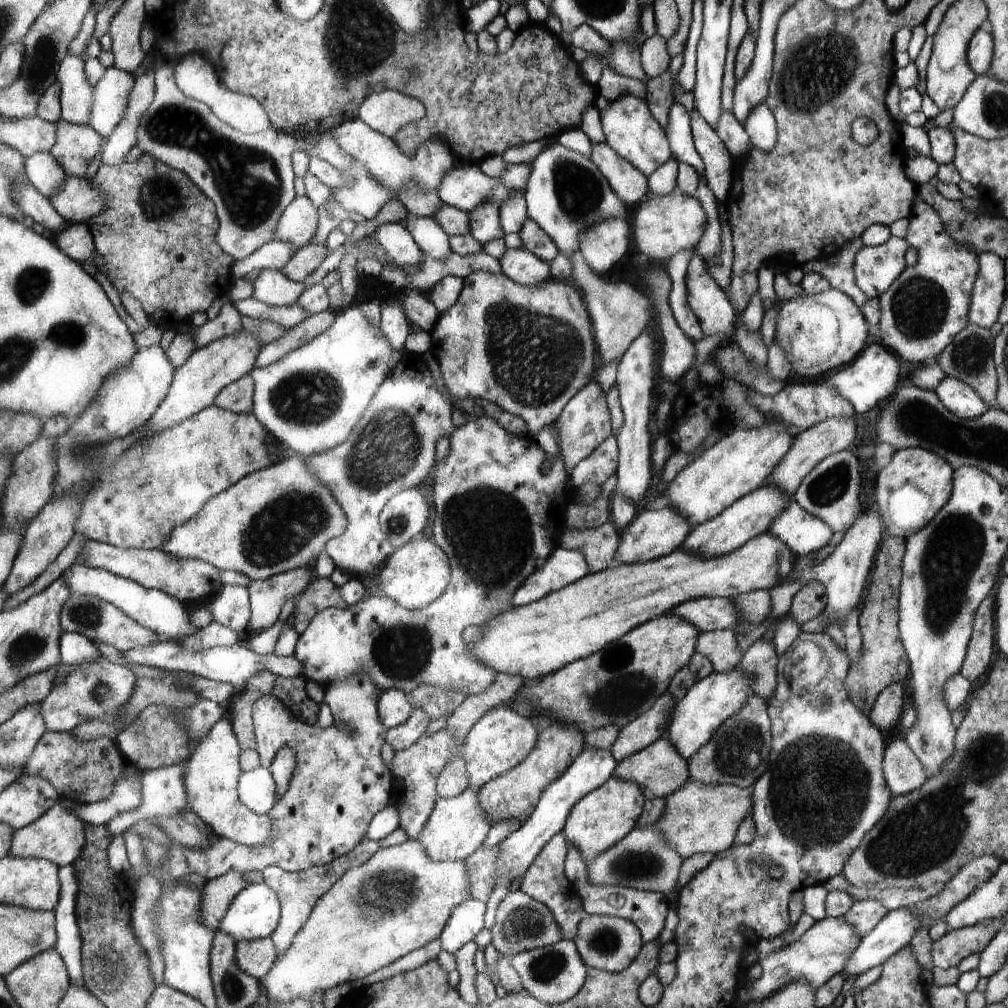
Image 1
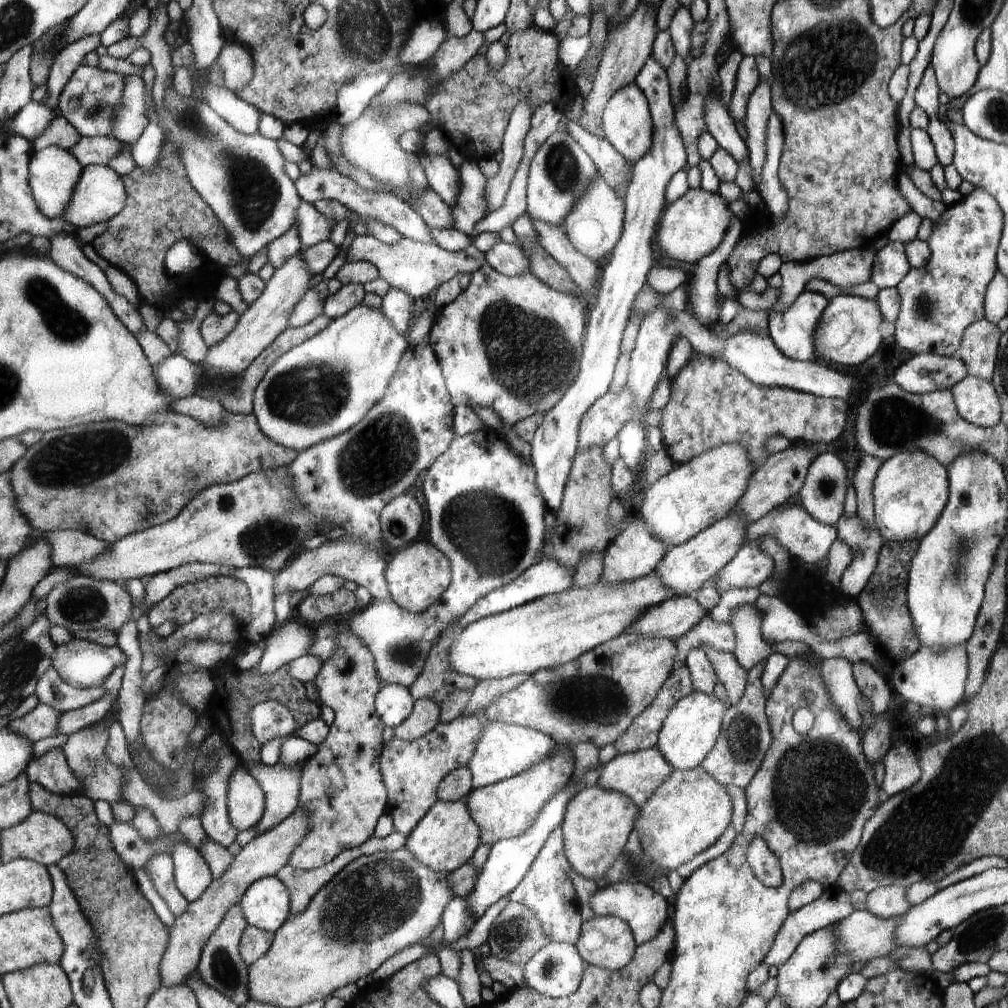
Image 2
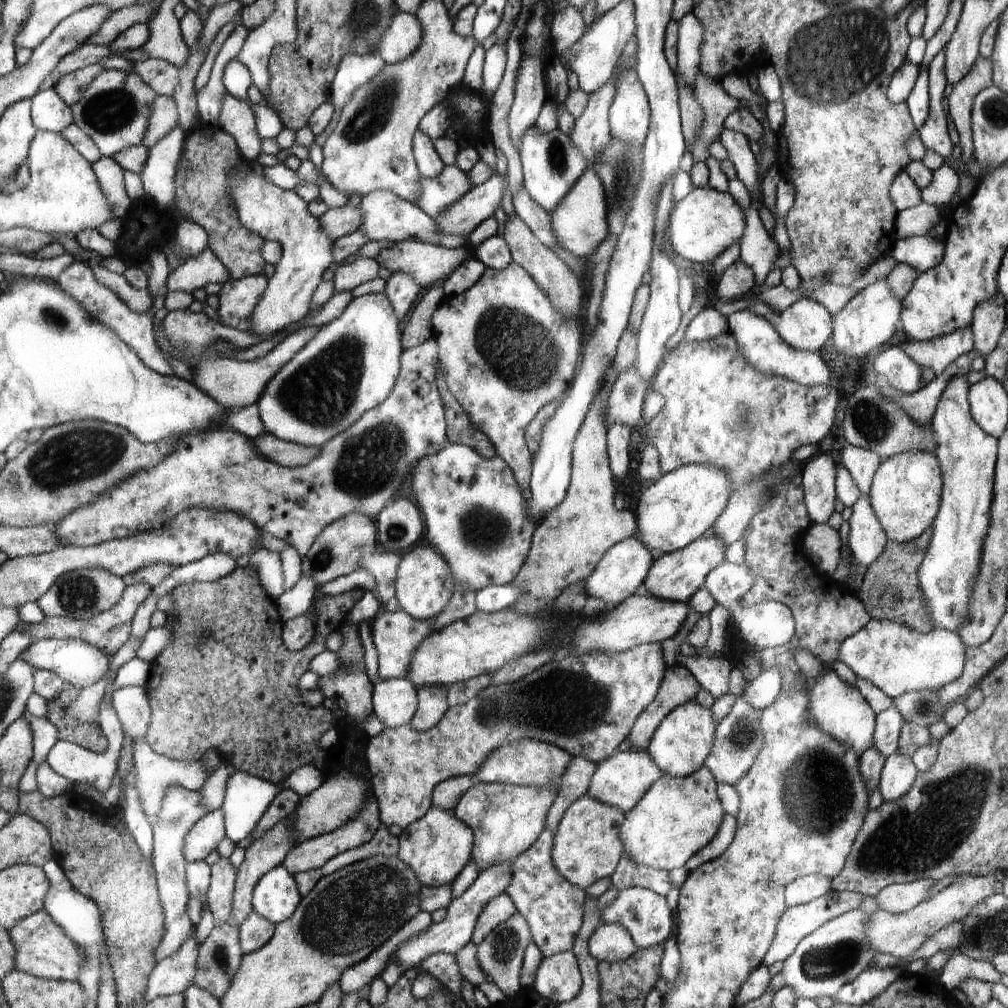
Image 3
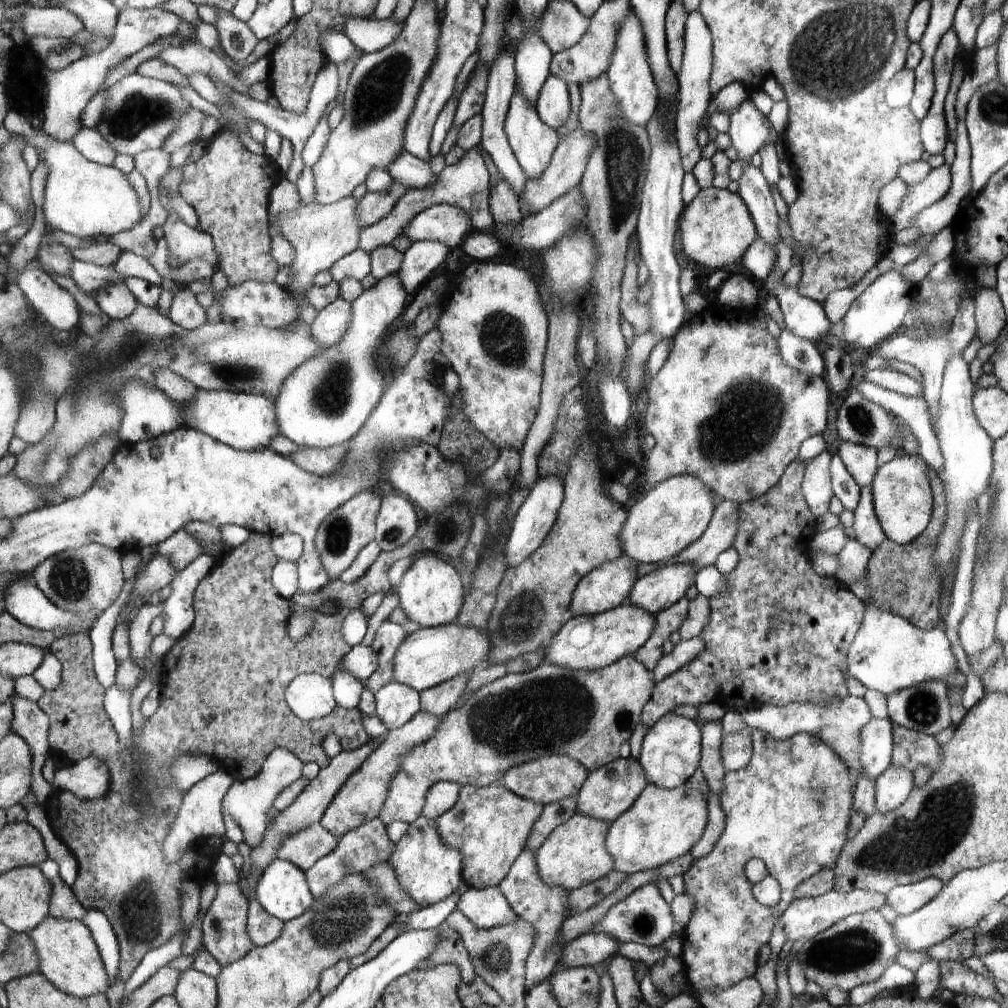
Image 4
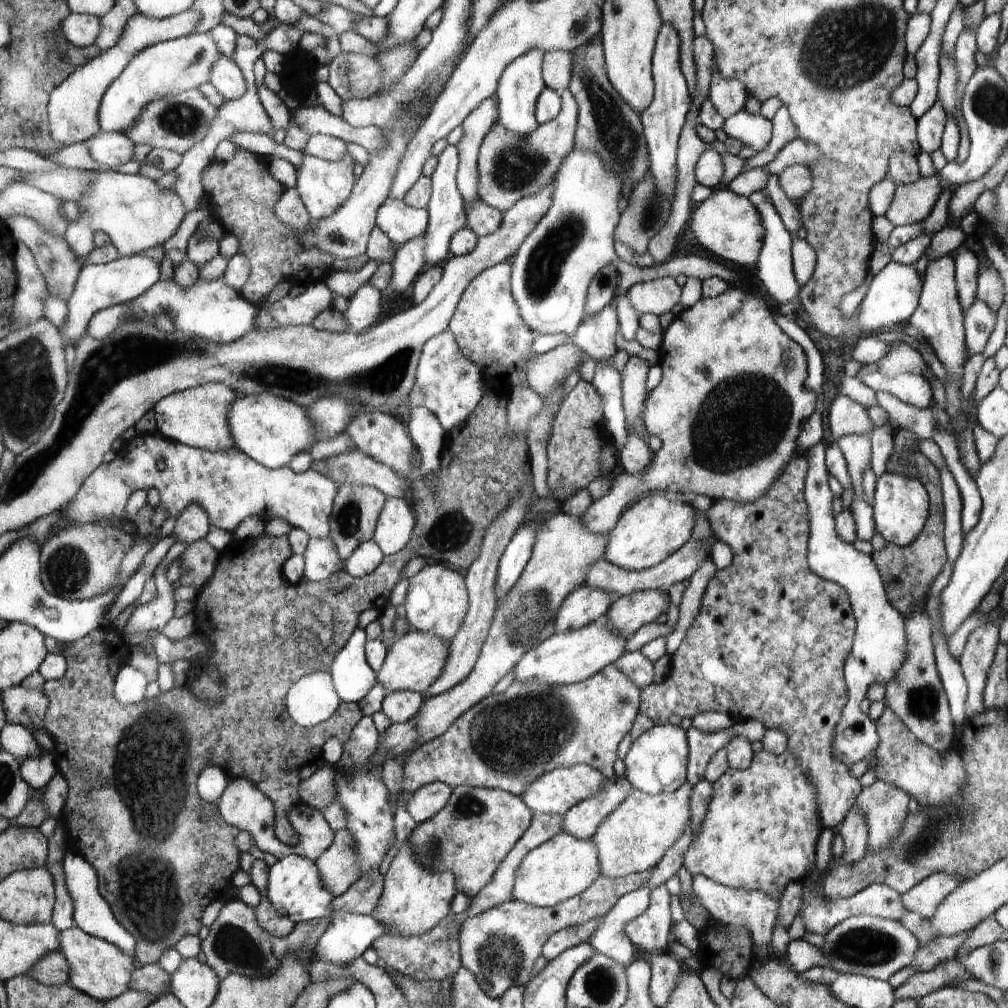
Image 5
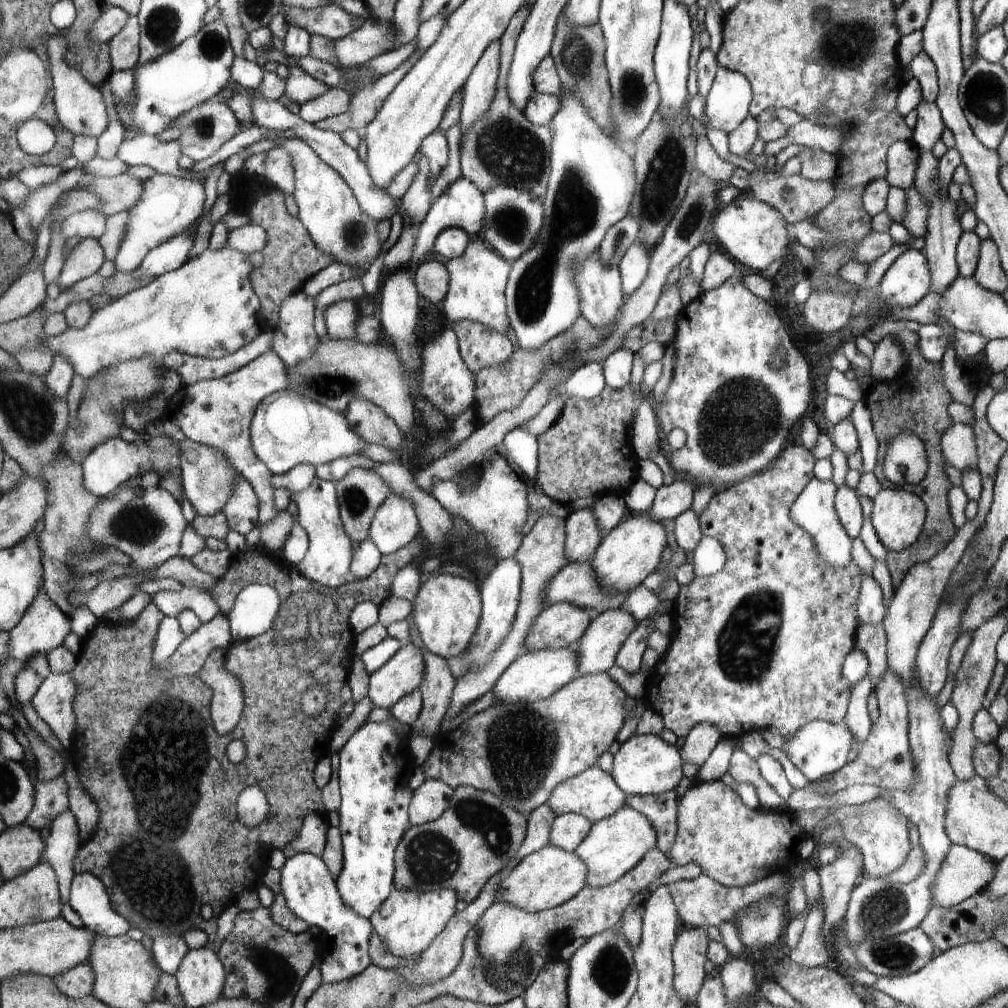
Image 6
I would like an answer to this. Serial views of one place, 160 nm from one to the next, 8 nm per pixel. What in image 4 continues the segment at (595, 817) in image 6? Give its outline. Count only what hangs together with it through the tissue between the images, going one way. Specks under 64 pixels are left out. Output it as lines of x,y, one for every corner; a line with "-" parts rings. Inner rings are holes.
550,755
513,767
505,775
501,785
520,798
548,805
564,799
576,799
588,776
589,770
586,770
586,767
577,759
570,758
568,755

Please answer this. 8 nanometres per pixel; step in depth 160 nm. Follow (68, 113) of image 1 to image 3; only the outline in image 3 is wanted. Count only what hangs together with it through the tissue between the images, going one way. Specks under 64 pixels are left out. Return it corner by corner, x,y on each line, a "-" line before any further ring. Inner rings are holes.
106,69
89,85
80,102
71,107
75,124
92,136
105,156
114,157
132,146
142,145
154,110
152,104
158,96
158,92
144,82
140,74

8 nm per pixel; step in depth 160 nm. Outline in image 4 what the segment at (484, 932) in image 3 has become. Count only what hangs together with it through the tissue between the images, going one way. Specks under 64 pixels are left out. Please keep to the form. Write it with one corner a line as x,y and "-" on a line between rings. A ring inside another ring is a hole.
466,887
458,897
455,908
483,929
512,922
514,917
518,917
497,887

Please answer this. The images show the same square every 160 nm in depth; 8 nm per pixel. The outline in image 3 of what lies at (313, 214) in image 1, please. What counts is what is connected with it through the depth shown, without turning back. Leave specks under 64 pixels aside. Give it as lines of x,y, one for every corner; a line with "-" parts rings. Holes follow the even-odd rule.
346,204
342,208
330,208
320,218
320,228
332,240
351,234
360,228
362,210
360,206

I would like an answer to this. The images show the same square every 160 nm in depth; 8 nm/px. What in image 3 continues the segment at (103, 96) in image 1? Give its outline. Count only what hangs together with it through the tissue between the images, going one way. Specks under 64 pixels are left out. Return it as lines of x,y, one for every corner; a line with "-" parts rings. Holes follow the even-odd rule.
159,95
158,100
152,104
152,108
154,110
152,110
148,134
142,142
142,145
149,148
160,144
164,136
168,138
168,134
174,132
180,124
180,110
174,97

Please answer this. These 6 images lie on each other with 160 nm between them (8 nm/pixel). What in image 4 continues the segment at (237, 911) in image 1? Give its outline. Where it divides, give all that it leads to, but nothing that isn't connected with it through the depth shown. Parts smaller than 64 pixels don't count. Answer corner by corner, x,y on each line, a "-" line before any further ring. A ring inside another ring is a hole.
274,858
262,871
255,884
255,897
271,915
288,923
310,910
314,904
314,894
309,889
305,871
286,859

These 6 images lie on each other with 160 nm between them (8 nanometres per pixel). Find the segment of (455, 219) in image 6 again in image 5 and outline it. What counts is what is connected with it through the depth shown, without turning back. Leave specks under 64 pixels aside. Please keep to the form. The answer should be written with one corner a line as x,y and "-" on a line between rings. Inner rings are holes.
481,199
465,202
463,207
466,227
470,227
479,237
492,234
500,226
503,213
-
425,232
420,233
416,238
408,239
402,246
397,247
397,251
392,258
393,273
389,285
381,292
381,304
384,302
390,303
390,298
394,298
394,294
403,293
412,282
426,267
427,260
425,255

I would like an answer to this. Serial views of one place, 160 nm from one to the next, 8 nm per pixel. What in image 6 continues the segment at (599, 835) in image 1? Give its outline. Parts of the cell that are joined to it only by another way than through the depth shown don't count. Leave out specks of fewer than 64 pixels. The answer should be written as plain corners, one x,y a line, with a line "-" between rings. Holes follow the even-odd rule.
548,844
545,848
526,856
502,880
496,892
496,901
518,906
526,912
542,912
561,906
577,897
585,889
589,867
574,852
562,850
560,846

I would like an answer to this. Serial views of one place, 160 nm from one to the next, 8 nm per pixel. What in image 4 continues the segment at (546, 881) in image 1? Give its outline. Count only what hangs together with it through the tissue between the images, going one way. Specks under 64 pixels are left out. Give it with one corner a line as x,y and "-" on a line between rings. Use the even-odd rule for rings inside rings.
522,851
520,856
513,862
508,876
498,886
503,897
507,900
509,907
518,917
525,918
531,927
535,930
535,941
533,950
527,962
525,970
525,986
533,987
536,983
545,981
553,974
554,967
559,961
562,947
555,944
557,934
563,925
563,920
570,916
567,908
567,896
569,892
562,887
547,885
541,877
538,876
535,863
535,852

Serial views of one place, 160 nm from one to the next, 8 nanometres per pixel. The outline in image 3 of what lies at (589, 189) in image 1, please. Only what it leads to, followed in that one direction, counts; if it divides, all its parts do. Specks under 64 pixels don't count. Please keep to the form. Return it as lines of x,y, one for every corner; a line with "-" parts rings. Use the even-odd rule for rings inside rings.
530,126
520,138
520,161
524,176
524,189
528,196
540,204
550,214
562,198
570,192
576,180
586,172
591,164
576,150
574,142
560,129
552,132
540,132
538,128

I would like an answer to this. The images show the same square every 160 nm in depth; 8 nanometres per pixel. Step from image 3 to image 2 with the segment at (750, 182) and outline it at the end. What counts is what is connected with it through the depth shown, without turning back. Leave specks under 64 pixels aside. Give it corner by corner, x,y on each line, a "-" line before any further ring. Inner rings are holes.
718,90
710,98
704,114
706,128
714,140
736,160
737,164
743,164
748,159
748,148
739,136
735,122
730,117
727,106
721,101

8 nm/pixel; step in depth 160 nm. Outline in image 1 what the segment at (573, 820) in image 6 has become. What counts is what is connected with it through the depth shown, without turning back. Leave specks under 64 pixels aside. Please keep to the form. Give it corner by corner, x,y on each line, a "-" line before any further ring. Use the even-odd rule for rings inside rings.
663,736
657,742
654,742
654,745
643,749
641,753
627,757
624,761
618,763
613,776
638,782
646,800
665,798
672,796
676,790
686,786
686,782
689,781
689,762
682,754
678,754
677,747
674,746
672,740

